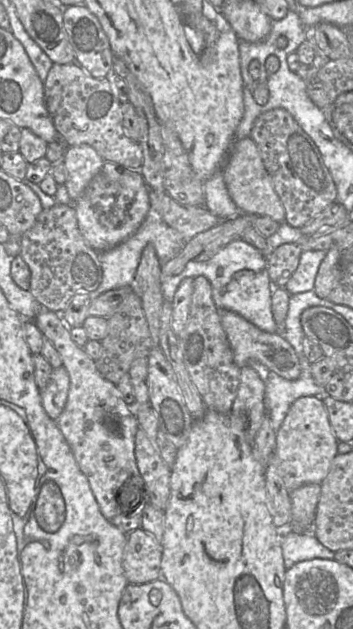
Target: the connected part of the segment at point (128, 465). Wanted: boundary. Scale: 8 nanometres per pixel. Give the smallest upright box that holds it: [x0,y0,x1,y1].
[33,309,148,534]

